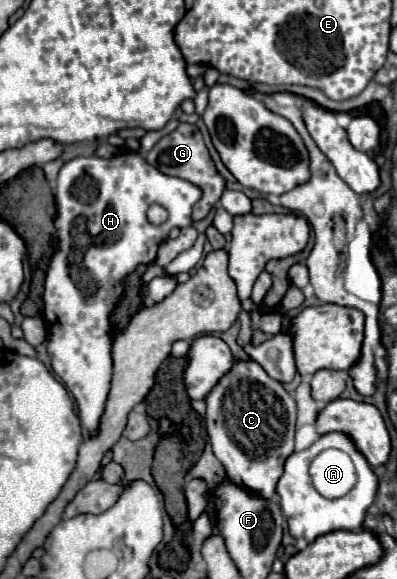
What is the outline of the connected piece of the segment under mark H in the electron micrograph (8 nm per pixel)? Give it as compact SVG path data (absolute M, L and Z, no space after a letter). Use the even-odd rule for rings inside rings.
M120 152L114 155L112 158L105 159L99 158L99 156L79 156L79 158L73 158L69 162L63 164L63 168L59 170L59 178L57 178L57 192L55 192L55 200L57 200L57 208L59 208L59 216L55 218L55 228L57 228L57 240L59 240L59 248L55 250L55 256L51 258L51 264L49 264L49 270L47 270L47 278L45 278L45 294L43 294L43 300L45 300L45 314L43 318L47 320L47 326L49 326L49 338L45 340L45 348L47 348L47 354L51 358L51 368L53 372L61 378L63 386L69 390L69 394L75 398L75 404L77 404L77 413L81 422L81 428L83 436L94 436L95 428L99 426L99 416L103 414L103 404L105 404L105 398L107 398L107 392L109 392L109 382L111 382L111 326L109 326L109 314L117 302L117 298L121 296L121 292L101 292L101 288L117 288L121 284L121 280L135 270L137 264L151 264L155 260L155 254L157 254L157 248L163 240L167 240L171 228L185 228L185 226L191 226L191 210L193 206L199 202L201 198L201 190L187 182L187 180L181 180L181 178L173 178L173 176L167 176L163 172L159 172L155 166L151 166L139 152ZM151 204L159 204L163 206L167 212L169 212L169 220L161 226L153 226L147 222L147 208Z

